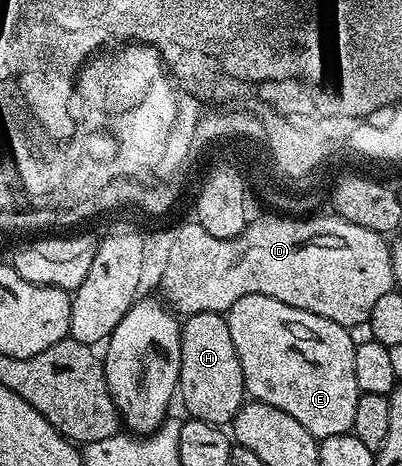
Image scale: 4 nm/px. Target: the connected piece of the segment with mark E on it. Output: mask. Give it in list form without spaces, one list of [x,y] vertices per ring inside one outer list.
[[[246,295],[238,299],[229,307],[226,316],[230,336],[234,338],[234,351],[238,351],[238,363],[242,363],[244,387],[251,400],[270,403],[270,407],[294,415],[294,419],[318,439],[352,432],[354,411],[358,408],[361,392],[358,379],[354,379],[357,342],[352,341],[348,334],[351,332],[345,326],[266,295]]]

